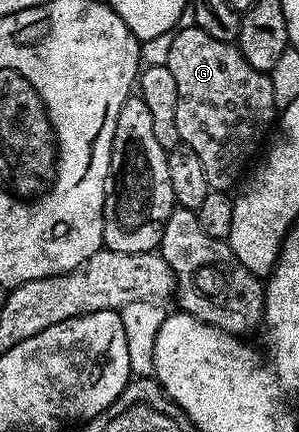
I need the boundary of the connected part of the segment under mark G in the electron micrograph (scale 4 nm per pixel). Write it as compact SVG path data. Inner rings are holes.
M196 26L185 27L178 27L172 33L168 41L169 53L163 56L179 90L175 122L179 126L181 143L191 146L191 150L195 150L195 155L203 161L203 170L207 174L210 189L214 192L229 192L232 184L246 175L245 167L248 166L249 159L256 154L261 139L269 132L269 127L272 124L274 127L279 109L275 102L273 78L270 73L255 70L255 66L251 66L251 62L243 58L236 43L219 42L219 38L211 38L211 34Z

